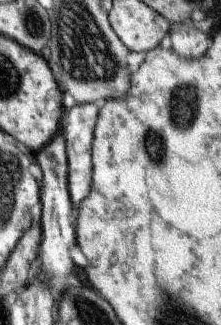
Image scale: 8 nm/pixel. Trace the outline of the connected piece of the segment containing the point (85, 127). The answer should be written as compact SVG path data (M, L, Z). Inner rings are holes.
M77 103L64 112L61 128L66 138L66 155L68 160L68 191L73 205L73 212L77 213L82 202L90 195L92 183L92 144L94 139L94 126L101 105L95 103Z

